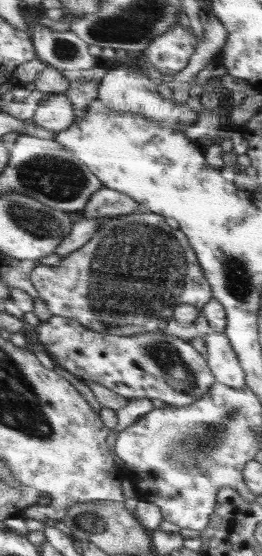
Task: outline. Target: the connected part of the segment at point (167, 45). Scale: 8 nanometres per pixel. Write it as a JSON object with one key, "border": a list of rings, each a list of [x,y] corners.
{"border":[[[178,23],[150,41],[143,56],[162,74],[178,73],[188,65],[197,41],[190,30]]]}

